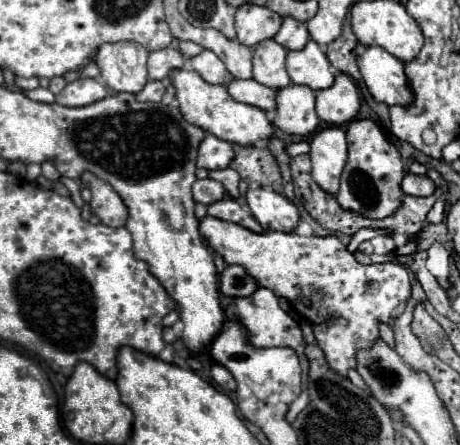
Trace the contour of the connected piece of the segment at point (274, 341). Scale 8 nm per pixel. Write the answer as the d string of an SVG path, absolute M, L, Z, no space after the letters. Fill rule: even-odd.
M259 287L259 291L255 291L255 295L249 295L247 299L233 299L233 303L227 307L227 317L237 317L243 327L249 331L251 335L251 343L255 347L289 347L293 349L297 355L299 355L299 363L301 363L301 369L303 369L303 389L301 389L301 395L291 403L285 419L289 423L295 421L295 417L307 407L309 403L309 397L307 397L307 369L309 369L309 363L307 363L307 357L303 353L303 347L305 347L305 341L303 341L303 333L301 333L301 327L295 323L293 317L289 317L281 307L279 307L279 299L277 295L271 291L271 289L265 289L265 287Z

